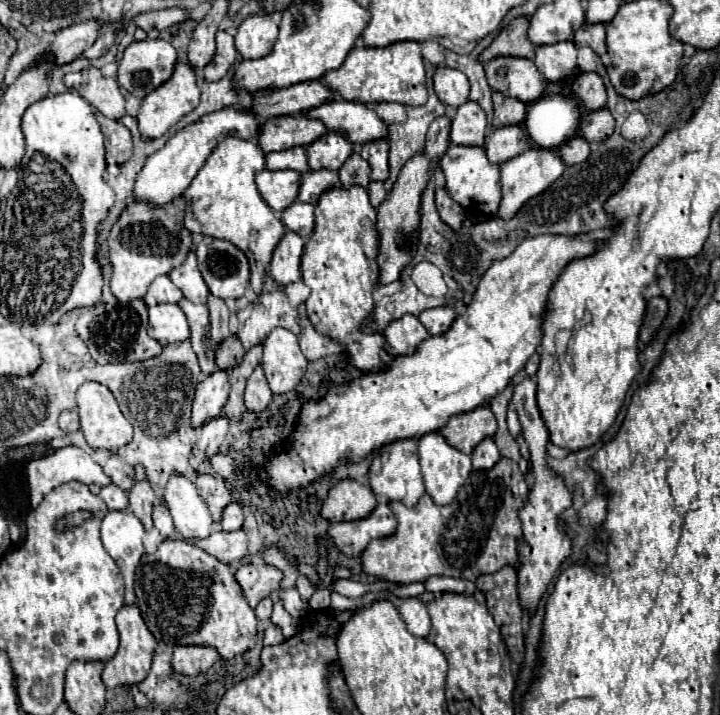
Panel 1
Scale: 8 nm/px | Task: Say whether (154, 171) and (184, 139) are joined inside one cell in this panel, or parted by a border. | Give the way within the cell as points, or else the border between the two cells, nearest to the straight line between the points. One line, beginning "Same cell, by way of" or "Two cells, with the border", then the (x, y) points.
Same cell, by way of (167, 153)

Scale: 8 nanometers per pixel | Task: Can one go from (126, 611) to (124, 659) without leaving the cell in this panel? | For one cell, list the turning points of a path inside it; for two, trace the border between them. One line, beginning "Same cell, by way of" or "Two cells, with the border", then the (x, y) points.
Same cell, by way of (135, 632)

